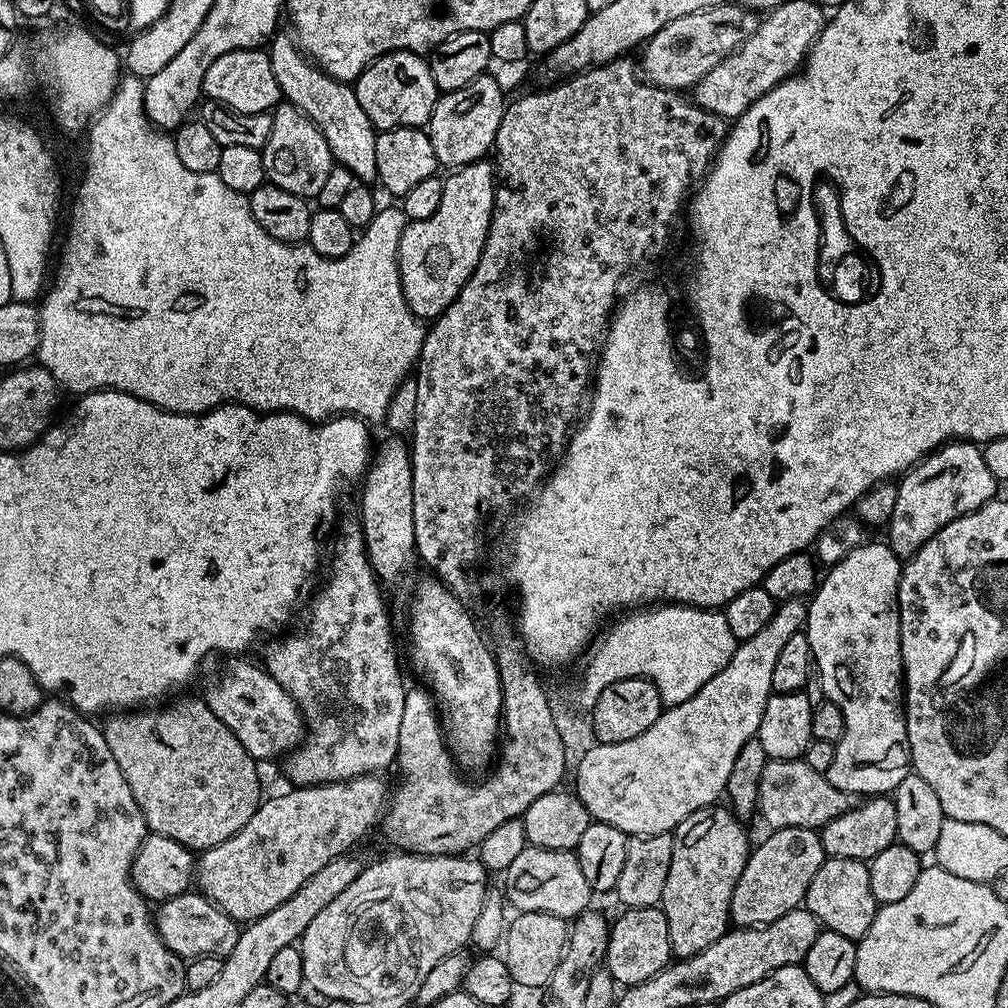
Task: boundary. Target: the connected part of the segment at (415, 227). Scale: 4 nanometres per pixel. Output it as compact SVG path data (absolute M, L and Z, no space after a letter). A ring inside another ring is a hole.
M491 159L475 160L461 168L449 171L443 177L442 202L430 218L413 220L402 230L398 266L402 294L406 298L406 306L421 322L431 322L442 315L458 298L462 286L474 274L478 266L478 258L482 258L482 250L486 246L486 234L490 230L490 218L494 210L494 194L496 193L496 170Z

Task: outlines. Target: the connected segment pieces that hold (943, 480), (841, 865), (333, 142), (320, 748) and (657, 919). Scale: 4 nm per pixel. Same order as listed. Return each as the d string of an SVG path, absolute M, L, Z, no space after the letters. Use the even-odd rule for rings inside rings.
M953 440L920 460L899 477L898 498L894 514L886 526L886 543L895 556L910 558L942 526L978 510L983 504L997 499L998 481L986 467L986 458L979 443Z
M827 857L818 874L814 874L810 881L810 890L806 890L803 907L807 908L810 914L814 914L821 929L859 942L866 930L870 930L870 922L874 922L878 907L874 890L870 890L868 864L854 858Z
M277 31L266 48L270 58L270 70L274 70L274 78L280 87L281 97L306 113L314 122L314 126L322 130L322 138L326 138L326 146L330 146L332 159L339 167L353 172L357 181L375 181L378 166L376 153L378 130L370 122L366 110L362 110L355 87L322 71L320 65L309 60L301 52L300 45L295 39L285 32Z
M356 518L342 520L339 521L336 541L332 544L332 561L326 564L328 577L311 597L312 605L308 608L304 628L284 634L289 636L269 639L262 659L263 668L274 678L274 682L278 682L278 686L282 686L282 690L286 690L286 694L290 694L290 698L294 698L300 713L304 715L304 739L282 760L285 774L296 786L329 784L383 773L383 768L393 767L398 750L406 683L400 673L400 660L396 657L392 622L388 618L384 596L380 593L382 585L368 557L360 521Z
M658 906L625 909L622 914L617 921L613 921L609 929L604 964L617 985L631 986L646 982L646 978L654 978L654 974L668 967L672 956L669 930L666 916Z

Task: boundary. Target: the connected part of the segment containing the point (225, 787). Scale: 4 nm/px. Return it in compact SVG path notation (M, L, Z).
M203 699L175 700L168 702L173 704L143 710L117 711L107 717L102 731L114 762L118 762L118 770L122 770L122 778L130 786L130 794L134 794L134 802L138 802L138 810L142 810L149 833L174 838L174 842L182 842L182 846L193 850L213 848L238 834L260 805L260 772L256 769L259 767L246 746L230 734L222 718Z

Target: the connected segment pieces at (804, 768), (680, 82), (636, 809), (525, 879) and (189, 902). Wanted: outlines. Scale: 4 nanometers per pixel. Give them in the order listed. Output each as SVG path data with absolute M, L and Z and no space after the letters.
M803 758L799 760L769 760L766 770L762 770L758 816L769 825L769 829L802 826L822 829L832 821L833 816L850 814L862 802L857 792L833 788L827 775L813 770Z
M726 2L722 6L714 6L710 10L698 10L694 14L686 14L682 18L674 18L658 34L649 38L639 53L638 71L655 88L668 91L691 89L722 58L726 58L739 48L741 42L754 34L758 23L757 13L744 8L738 2Z
M803 599L783 601L777 607L774 618L766 622L766 627L759 634L737 643L728 665L714 674L714 678L710 678L710 682L694 694L694 698L665 707L654 726L638 734L638 738L630 738L630 742L593 743L592 748L586 749L584 757L574 764L574 791L593 821L614 826L628 836L649 836L671 833L686 817L694 814L694 810L713 807L719 801L716 799L725 795L738 750L742 750L742 746L746 746L746 742L760 731L762 710L766 710L766 702L773 695L774 666L782 646L786 646L794 634L801 632L807 622L808 605Z
M526 847L518 859L502 873L504 896L516 907L517 913L545 912L565 918L575 918L582 912L589 911L588 904L594 899L590 882L578 866L575 851L546 850L545 848Z
M196 890L183 892L180 896L163 901L155 909L154 923L164 945L185 961L199 956L225 958L234 950L241 930L237 921L231 920L220 907Z

